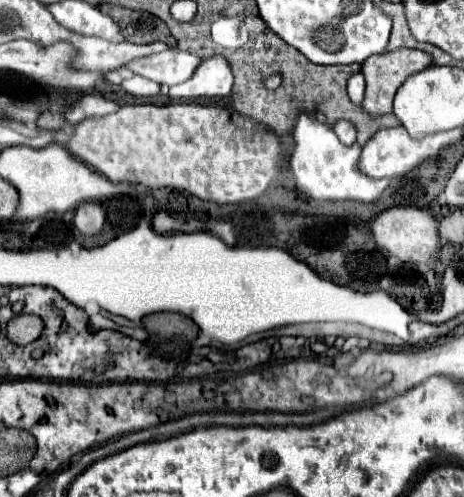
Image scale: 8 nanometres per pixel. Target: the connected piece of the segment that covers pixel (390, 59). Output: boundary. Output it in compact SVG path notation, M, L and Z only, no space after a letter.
M398 49L392 53L382 53L382 55L374 55L374 57L366 59L366 63L362 65L362 73L366 77L366 93L364 93L364 101L362 101L364 113L368 113L370 117L392 113L392 99L394 99L396 89L406 81L408 75L418 73L418 71L426 69L428 65L432 65L432 57L428 53L416 51L416 49Z

